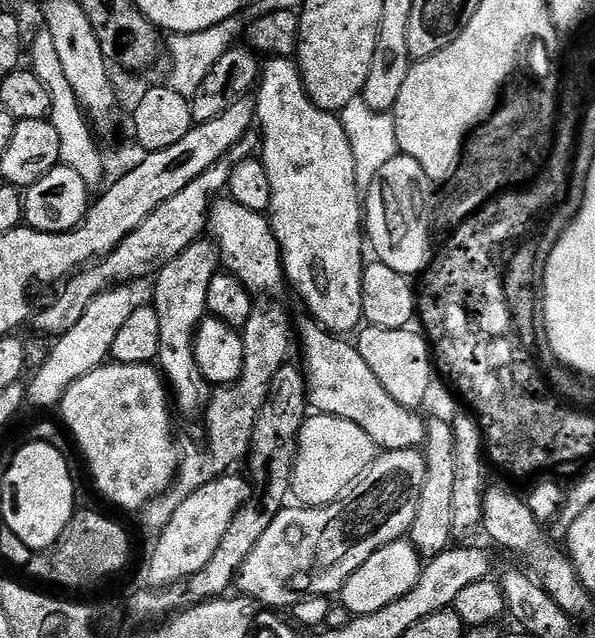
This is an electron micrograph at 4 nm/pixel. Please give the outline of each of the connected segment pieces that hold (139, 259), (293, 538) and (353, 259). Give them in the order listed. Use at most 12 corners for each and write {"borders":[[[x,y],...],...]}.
{"borders":[[[249,134],[230,159],[166,198],[108,256],[67,277],[35,313],[61,336],[112,285],[155,277],[205,235],[232,165],[255,157]],[[377,455],[322,508],[285,506],[235,587],[268,610],[328,598],[405,539],[427,465]],[[297,61],[254,103],[287,283],[333,334],[364,320],[366,208],[337,113]]]}

